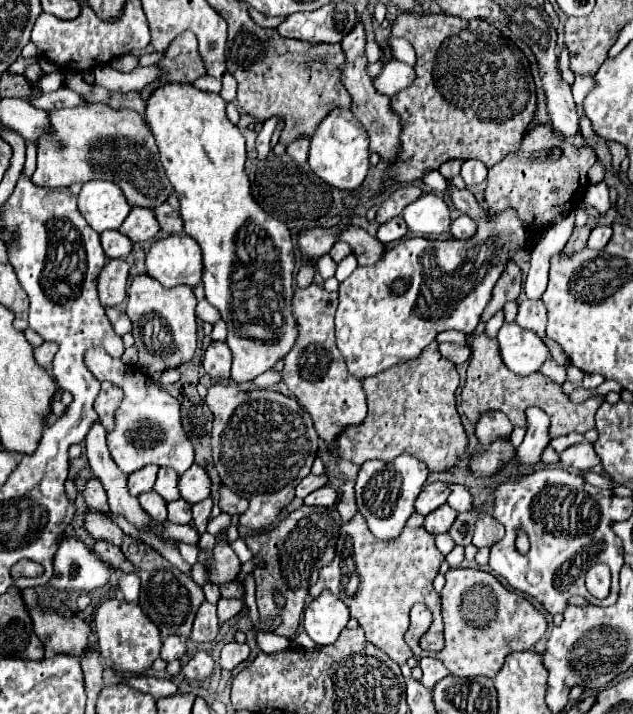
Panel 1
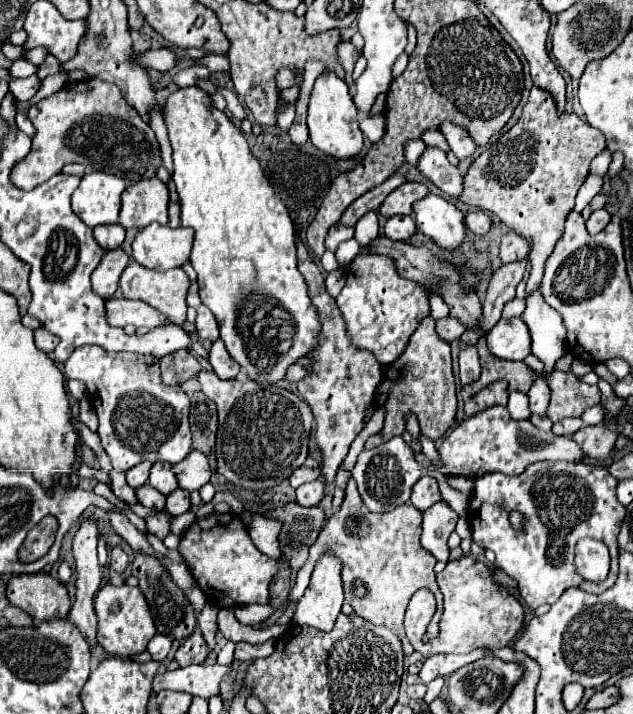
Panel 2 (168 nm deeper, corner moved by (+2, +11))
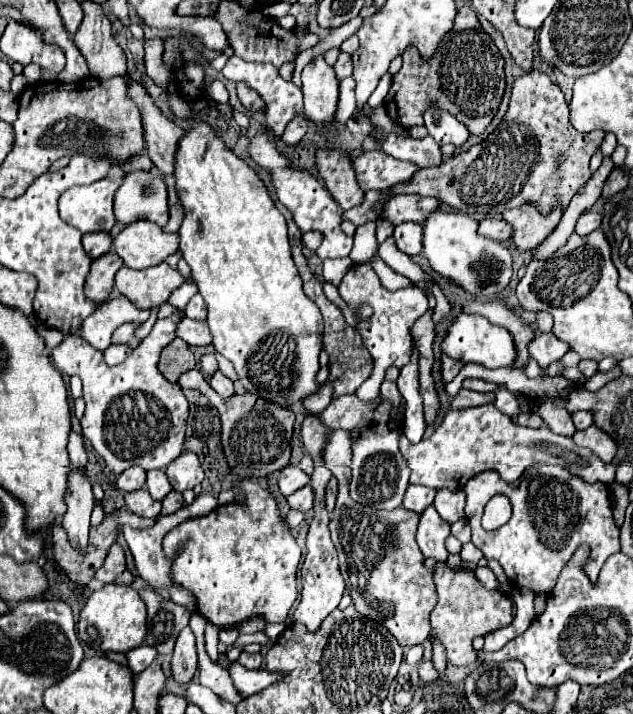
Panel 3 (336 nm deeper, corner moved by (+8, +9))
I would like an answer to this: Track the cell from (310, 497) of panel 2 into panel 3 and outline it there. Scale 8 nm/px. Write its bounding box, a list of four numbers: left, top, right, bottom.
[288,486,314,512]

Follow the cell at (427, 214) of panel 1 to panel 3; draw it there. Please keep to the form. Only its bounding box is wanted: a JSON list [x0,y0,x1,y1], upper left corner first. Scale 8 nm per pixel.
[424,210,512,298]

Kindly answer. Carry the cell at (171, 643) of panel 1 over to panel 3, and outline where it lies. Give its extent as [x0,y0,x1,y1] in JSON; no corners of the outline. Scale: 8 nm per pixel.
[126,644,156,674]

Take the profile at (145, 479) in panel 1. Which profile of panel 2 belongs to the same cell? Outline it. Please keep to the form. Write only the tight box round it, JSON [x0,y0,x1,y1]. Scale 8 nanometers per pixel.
[126,462,152,488]

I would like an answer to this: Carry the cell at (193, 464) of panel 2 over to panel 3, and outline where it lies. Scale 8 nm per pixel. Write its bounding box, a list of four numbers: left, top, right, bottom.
[166,452,204,492]

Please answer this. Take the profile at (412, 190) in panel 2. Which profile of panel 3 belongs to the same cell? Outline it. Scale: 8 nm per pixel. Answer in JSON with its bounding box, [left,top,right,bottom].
[382,194,440,224]

